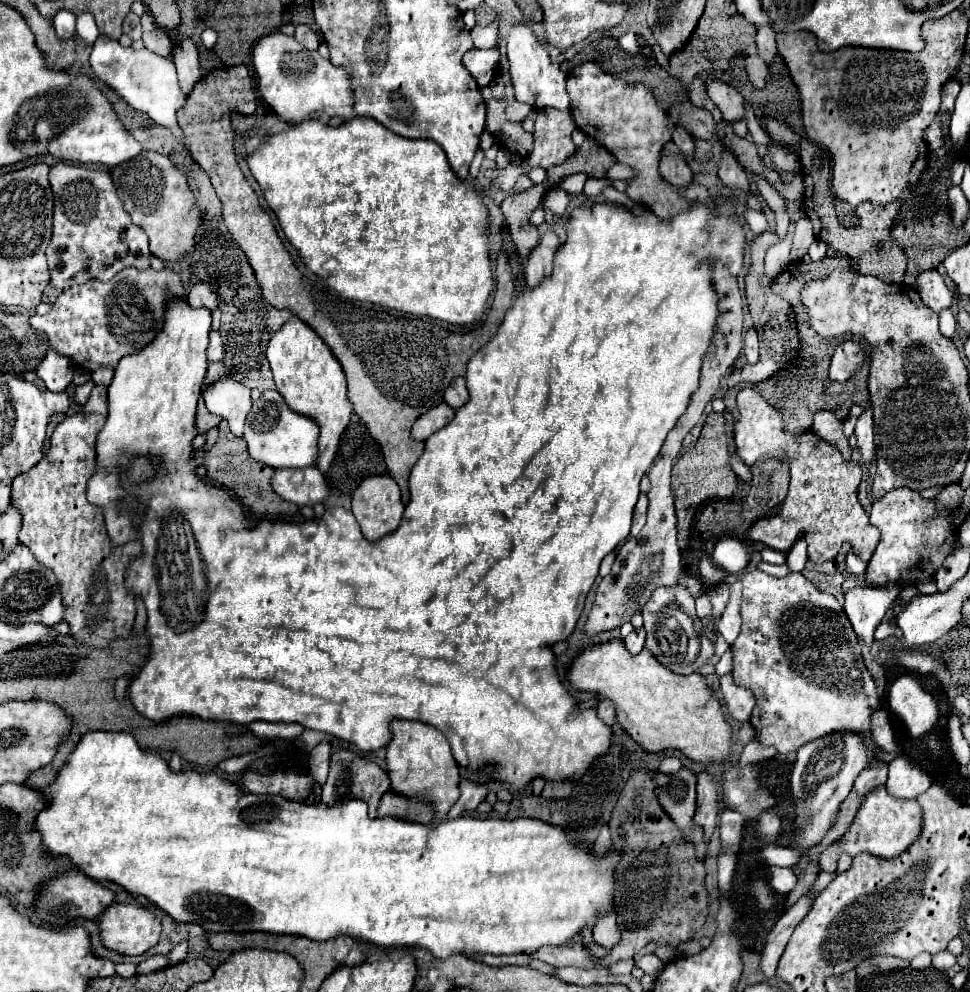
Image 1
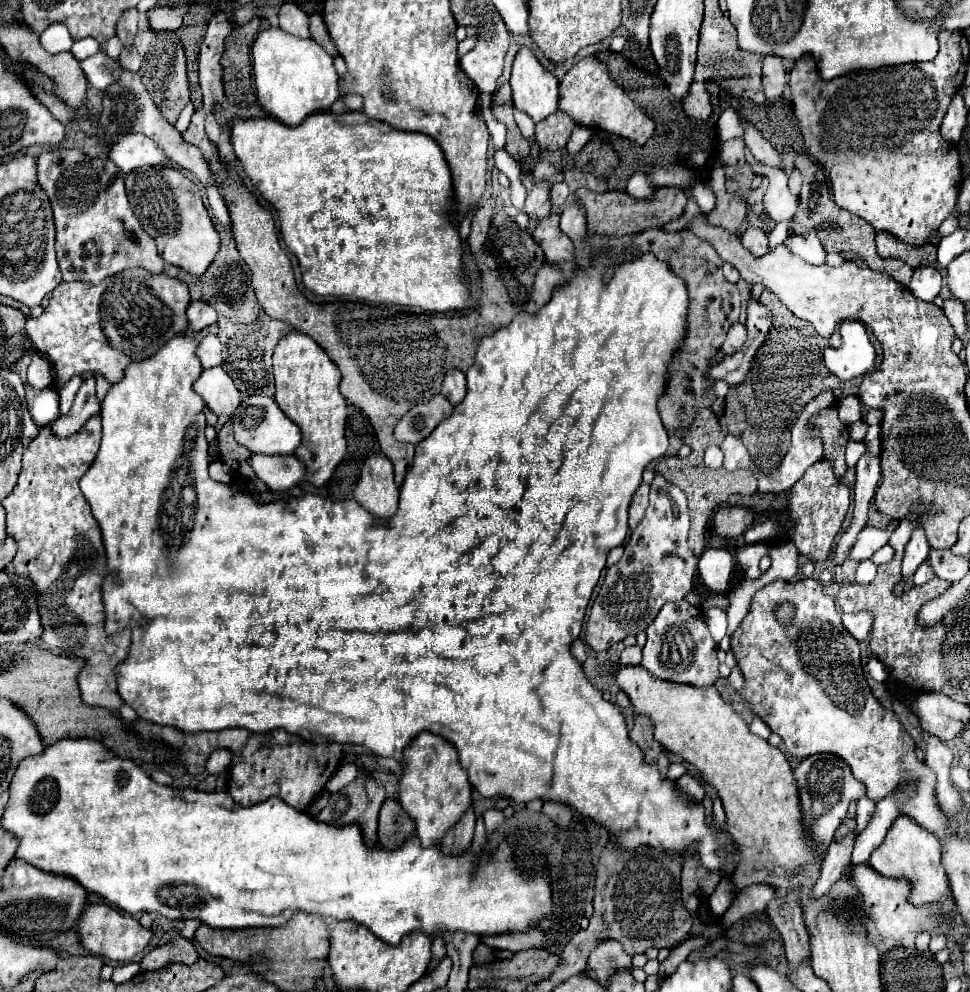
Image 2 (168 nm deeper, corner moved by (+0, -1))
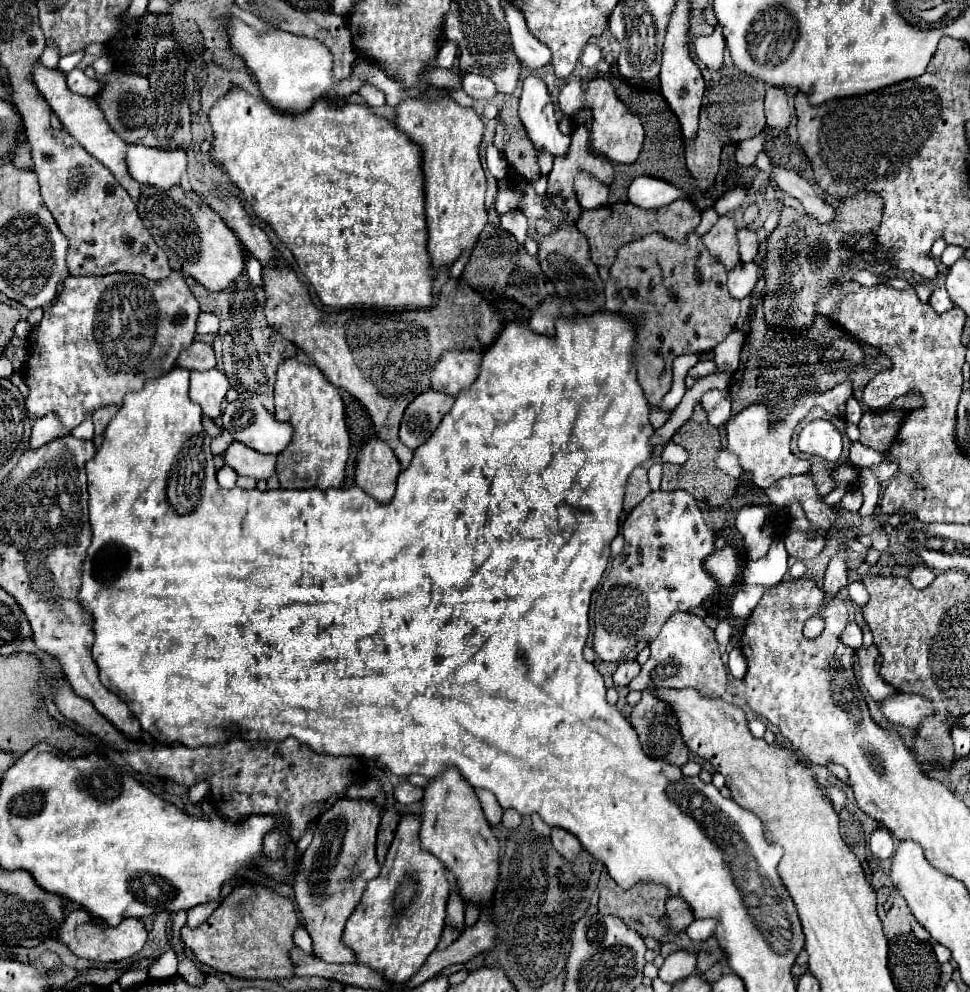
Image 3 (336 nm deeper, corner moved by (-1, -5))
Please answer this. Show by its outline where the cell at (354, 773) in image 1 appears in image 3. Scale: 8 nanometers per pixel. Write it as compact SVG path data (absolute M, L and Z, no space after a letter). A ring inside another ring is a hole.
M341 799L319 817L315 837L301 859L301 873L295 879L295 901L305 929L313 939L315 957L327 963L355 963L355 955L341 943L345 921L361 901L365 885L379 875L375 859L375 837L381 821L381 807L367 799Z

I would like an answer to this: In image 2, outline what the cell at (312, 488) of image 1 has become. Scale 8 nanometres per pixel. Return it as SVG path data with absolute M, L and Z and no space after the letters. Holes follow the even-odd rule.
M250 455L250 467L272 491L286 491L304 479L304 465L294 455Z

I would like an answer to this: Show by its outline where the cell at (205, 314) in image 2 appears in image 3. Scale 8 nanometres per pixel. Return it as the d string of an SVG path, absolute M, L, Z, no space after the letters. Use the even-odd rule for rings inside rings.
M201 313L197 319L197 333L217 333L219 331L219 317L217 315L209 315L209 313Z

